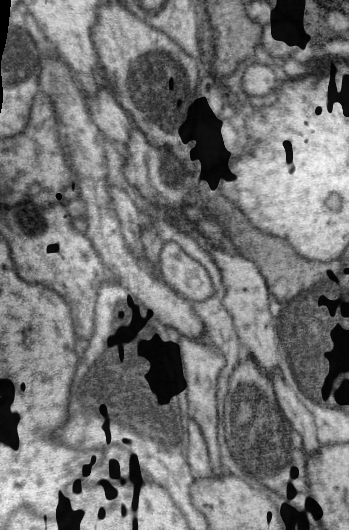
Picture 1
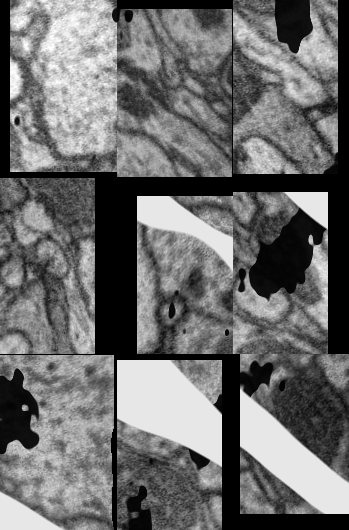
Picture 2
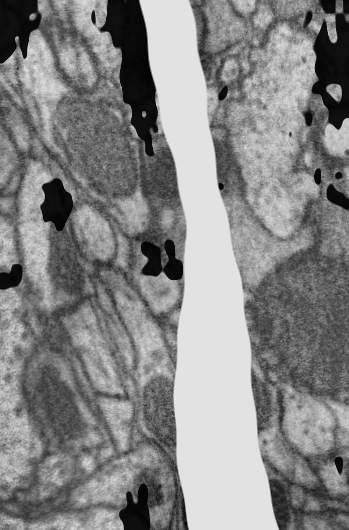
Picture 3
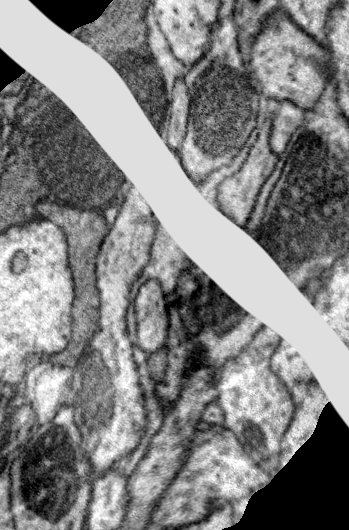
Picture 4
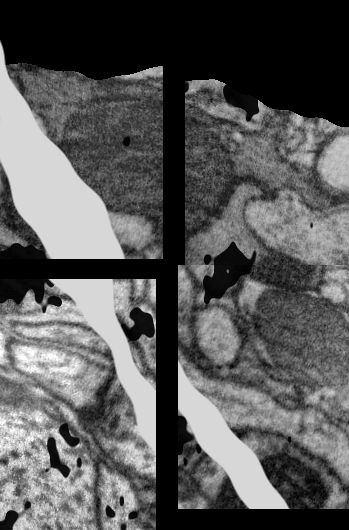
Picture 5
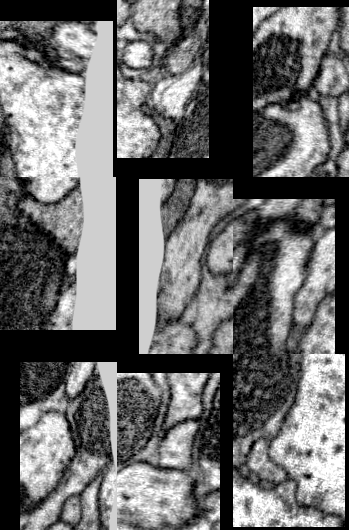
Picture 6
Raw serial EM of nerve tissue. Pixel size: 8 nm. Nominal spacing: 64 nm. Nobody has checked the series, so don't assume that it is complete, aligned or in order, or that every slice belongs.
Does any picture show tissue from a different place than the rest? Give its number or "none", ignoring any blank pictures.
none

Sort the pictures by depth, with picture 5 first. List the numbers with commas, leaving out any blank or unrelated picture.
5, 3, 2, 6, 4, 1

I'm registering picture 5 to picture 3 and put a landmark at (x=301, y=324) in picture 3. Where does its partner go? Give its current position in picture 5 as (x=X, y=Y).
(x=133, y=173)

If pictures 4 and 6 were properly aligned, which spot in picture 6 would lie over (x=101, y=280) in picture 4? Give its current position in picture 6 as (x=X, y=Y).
(x=178, y=232)

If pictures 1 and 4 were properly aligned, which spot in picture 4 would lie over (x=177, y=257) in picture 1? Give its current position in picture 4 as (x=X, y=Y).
(x=146, y=327)

